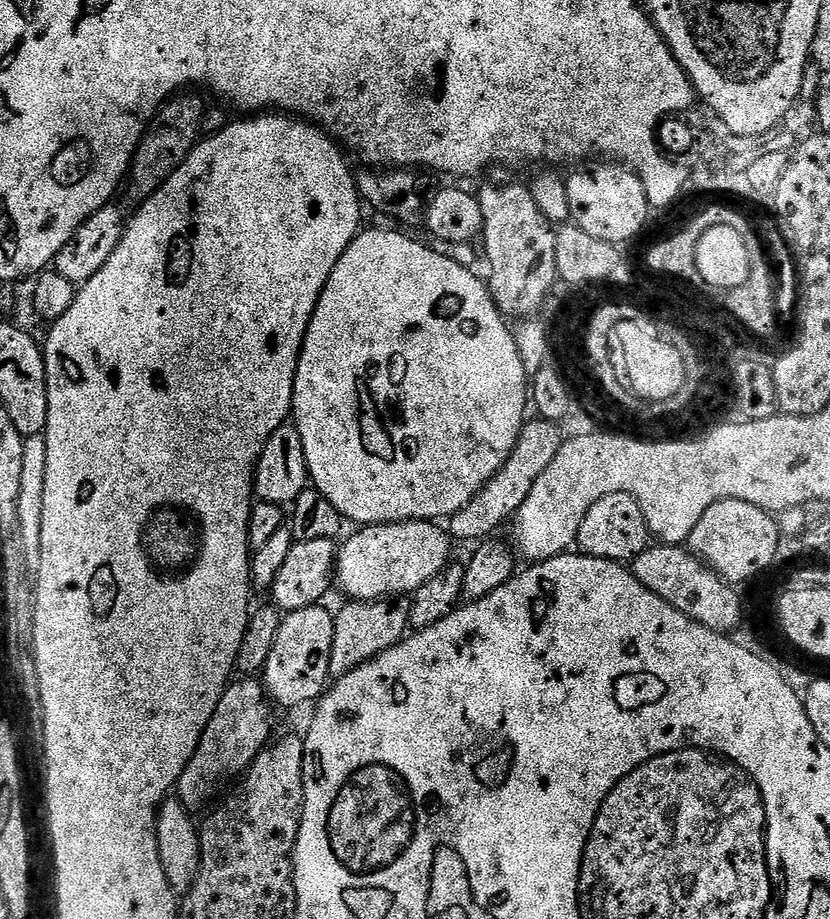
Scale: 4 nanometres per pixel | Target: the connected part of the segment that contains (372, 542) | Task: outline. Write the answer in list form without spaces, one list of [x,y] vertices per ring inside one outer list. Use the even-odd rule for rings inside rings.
[[[404,520],[400,524],[374,524],[371,526],[361,527],[356,530],[356,533],[349,538],[345,544],[339,545],[336,559],[334,561],[334,580],[340,583],[342,591],[356,602],[384,602],[389,598],[404,598],[404,595],[415,594],[424,583],[430,582],[432,578],[438,575],[441,571],[449,567],[450,561],[448,561],[448,544],[450,545],[449,537],[446,535],[443,527],[437,526],[435,523],[419,520]]]

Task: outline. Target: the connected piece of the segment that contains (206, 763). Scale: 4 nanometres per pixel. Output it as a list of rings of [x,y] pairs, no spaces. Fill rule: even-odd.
[[[240,678],[225,688],[180,779],[178,799],[185,808],[195,810],[202,807],[219,790],[220,784],[226,783],[231,776],[239,777],[247,772],[256,761],[256,755],[264,751],[272,732],[267,703],[266,689],[259,679]]]

